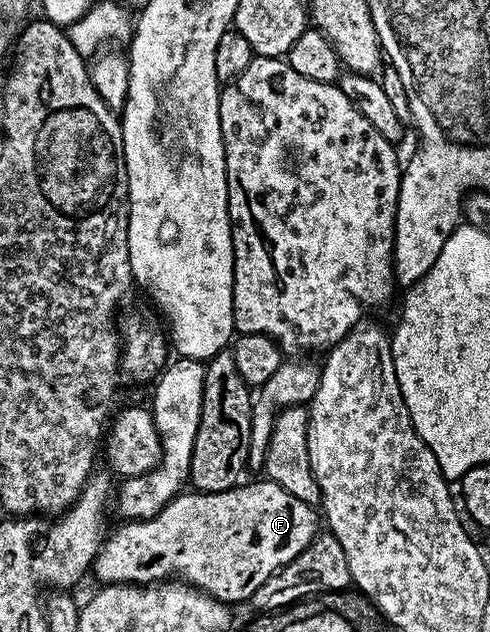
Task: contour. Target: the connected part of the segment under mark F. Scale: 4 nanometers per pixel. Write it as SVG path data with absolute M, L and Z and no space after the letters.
M260 478L254 484L238 483L235 488L228 488L222 492L199 492L196 490L185 490L173 497L172 502L167 506L163 506L163 510L159 510L159 514L155 514L146 520L131 520L122 523L122 528L117 533L110 535L108 539L101 545L101 550L97 554L97 559L93 561L91 569L92 575L101 579L102 585L106 584L156 584L158 582L168 581L170 578L176 578L178 581L192 584L194 588L200 588L201 591L213 596L217 600L222 600L227 605L236 606L240 600L246 602L252 601L255 590L259 590L259 586L263 586L267 582L267 578L271 578L283 566L287 566L299 554L303 554L303 550L307 550L307 546L314 538L319 535L319 527L317 528L317 520L319 524L319 512L316 507L307 502L299 502L299 498L295 498L295 494L287 494L287 490L283 490L283 486L279 486L268 478Z

